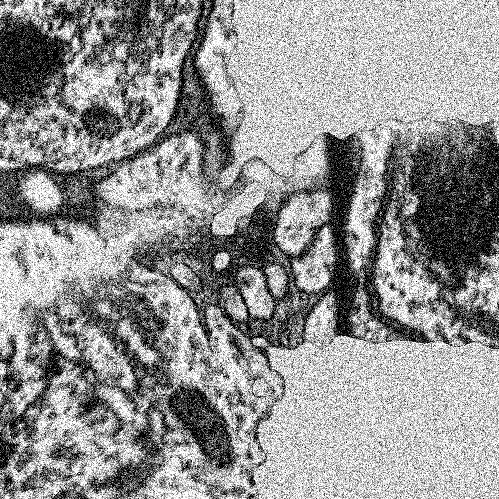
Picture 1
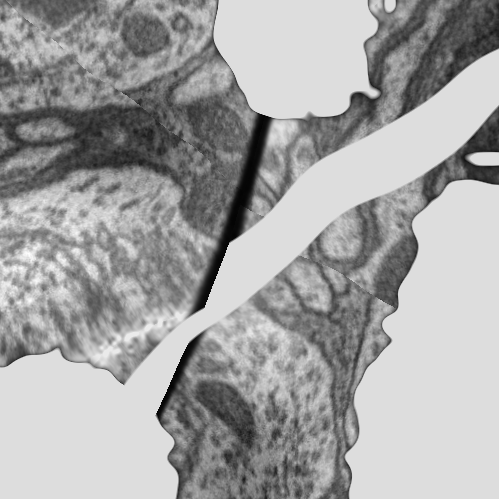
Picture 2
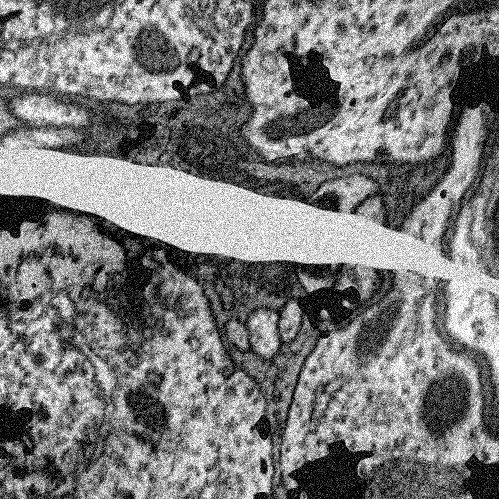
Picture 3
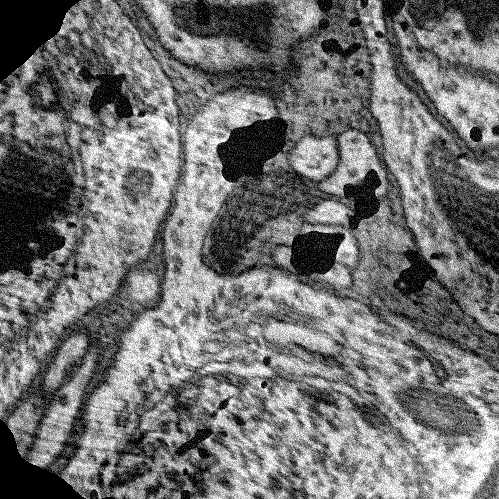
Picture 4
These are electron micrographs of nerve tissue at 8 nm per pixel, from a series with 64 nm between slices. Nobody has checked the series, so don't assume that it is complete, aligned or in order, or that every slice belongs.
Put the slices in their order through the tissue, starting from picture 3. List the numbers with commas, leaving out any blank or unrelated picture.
3, 2, 1, 4

